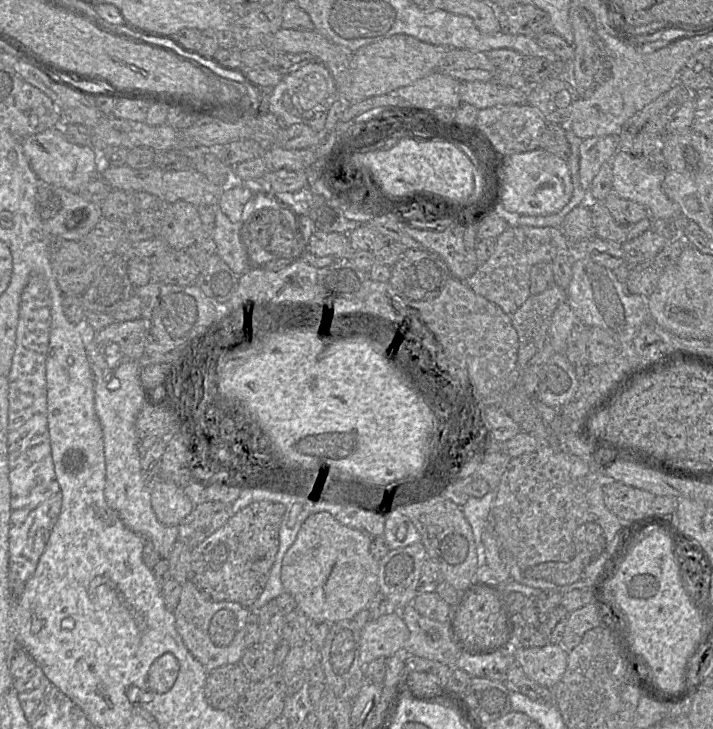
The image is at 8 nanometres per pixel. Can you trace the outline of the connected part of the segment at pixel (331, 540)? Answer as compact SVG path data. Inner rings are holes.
M328 512L311 514L302 524L295 542L287 550L281 567L283 590L296 602L297 610L309 621L336 623L352 620L368 606L378 591L378 561L370 552L372 538L357 530L347 527Z

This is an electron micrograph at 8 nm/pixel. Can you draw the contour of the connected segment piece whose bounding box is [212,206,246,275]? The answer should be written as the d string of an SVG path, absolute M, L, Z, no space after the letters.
M218 206L216 207L212 239L216 244L216 255L236 275L242 275L246 271L246 261L241 238L241 224L231 222Z

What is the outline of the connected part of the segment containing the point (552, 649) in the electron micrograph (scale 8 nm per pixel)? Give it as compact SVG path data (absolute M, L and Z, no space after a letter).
M547 643L542 647L514 644L511 648L525 675L541 686L553 688L565 672L568 651L561 644Z

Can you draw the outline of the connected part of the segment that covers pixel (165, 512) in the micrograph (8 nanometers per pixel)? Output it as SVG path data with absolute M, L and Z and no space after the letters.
M158 478L150 482L150 500L158 521L166 526L178 526L195 506L183 488Z

